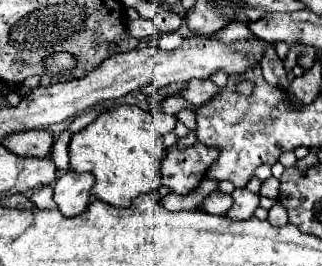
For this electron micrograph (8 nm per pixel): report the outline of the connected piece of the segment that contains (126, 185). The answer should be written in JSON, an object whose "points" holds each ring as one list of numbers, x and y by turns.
{"points":[[118,104,114,108,110,108,108,112,100,114,88,128,84,128,82,132,76,132,70,140,70,148,68,148,68,168,82,174,82,172,92,172,96,178,96,184,92,186,92,196,108,202,110,206,118,206,118,208,126,208,132,204,132,200,136,196,154,192,160,188,162,184,162,158,166,156,164,144,162,144,162,136,156,134,152,118,156,114,166,114,162,111,144,112,138,106,130,106,130,104]]}

